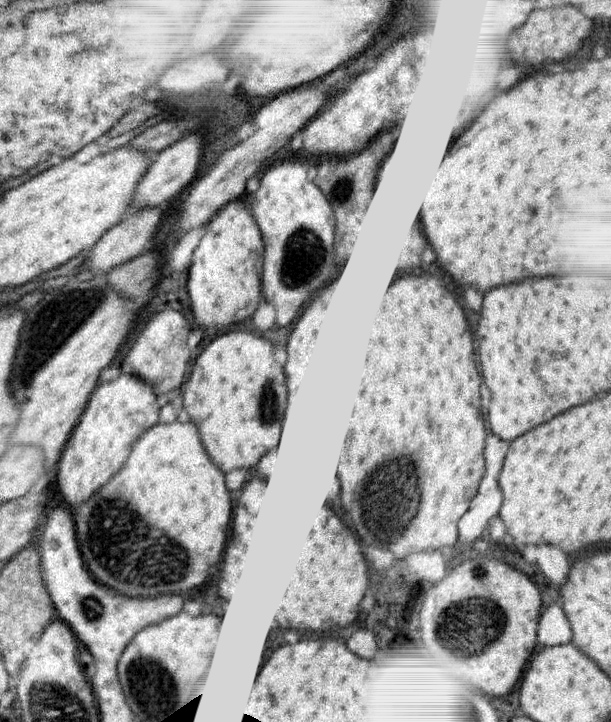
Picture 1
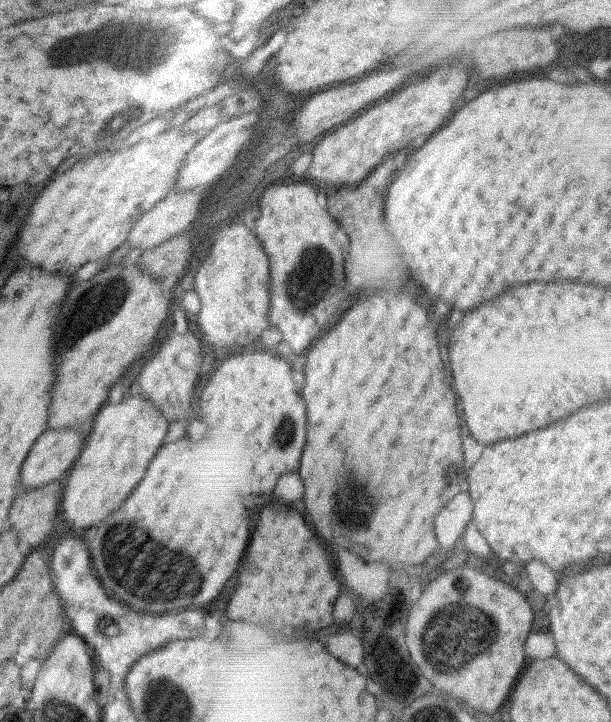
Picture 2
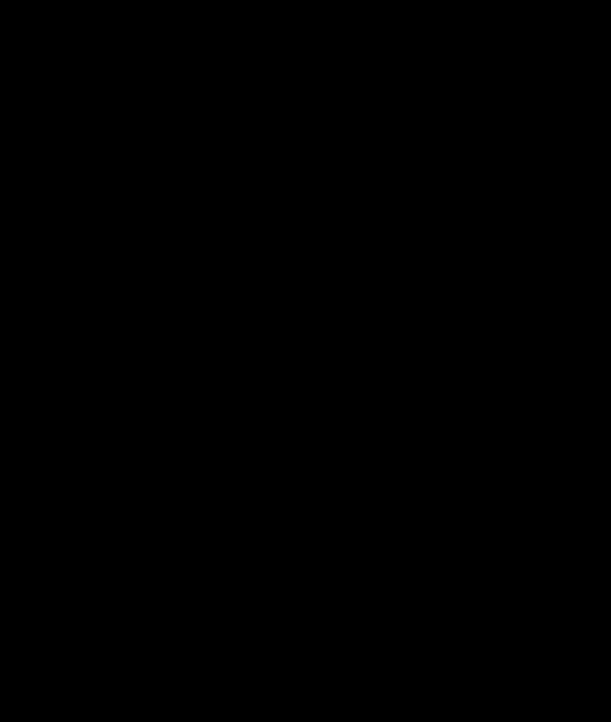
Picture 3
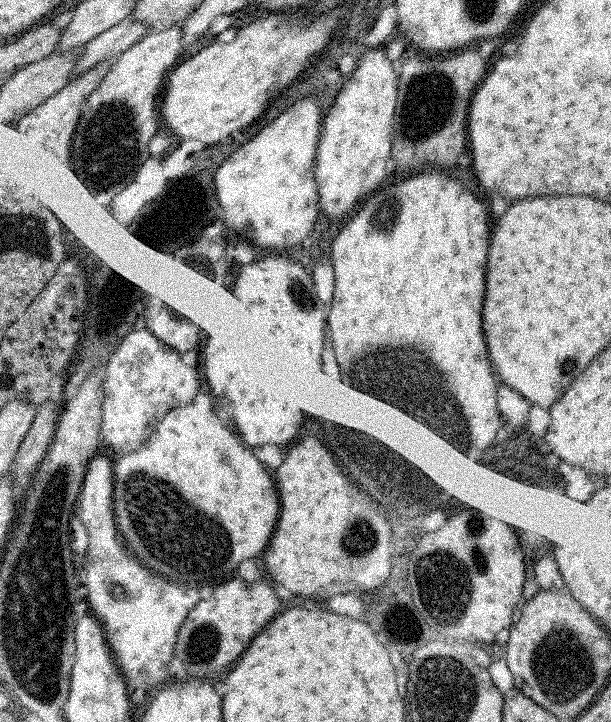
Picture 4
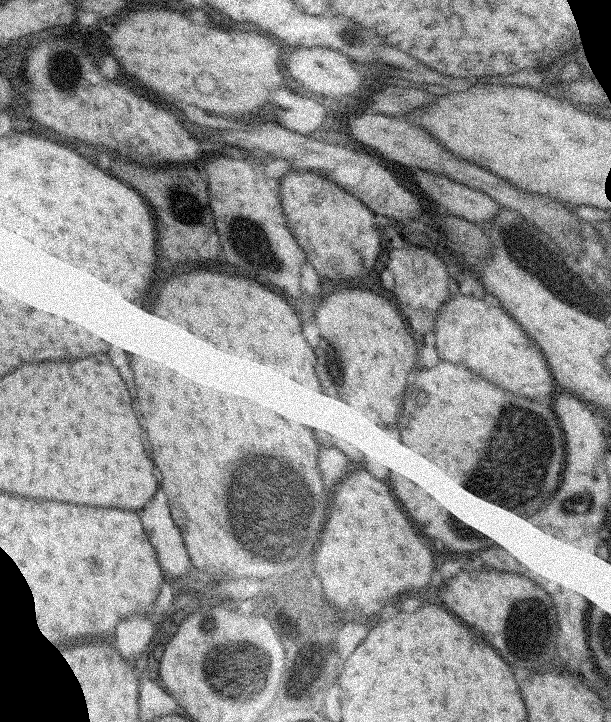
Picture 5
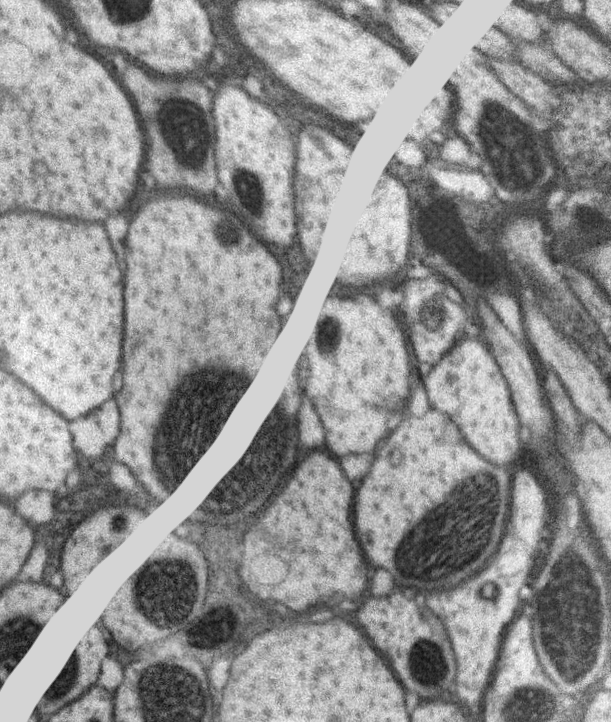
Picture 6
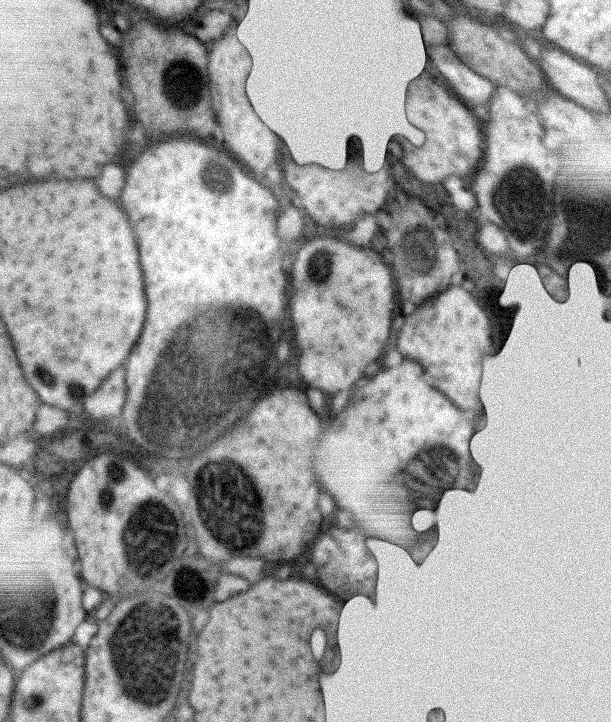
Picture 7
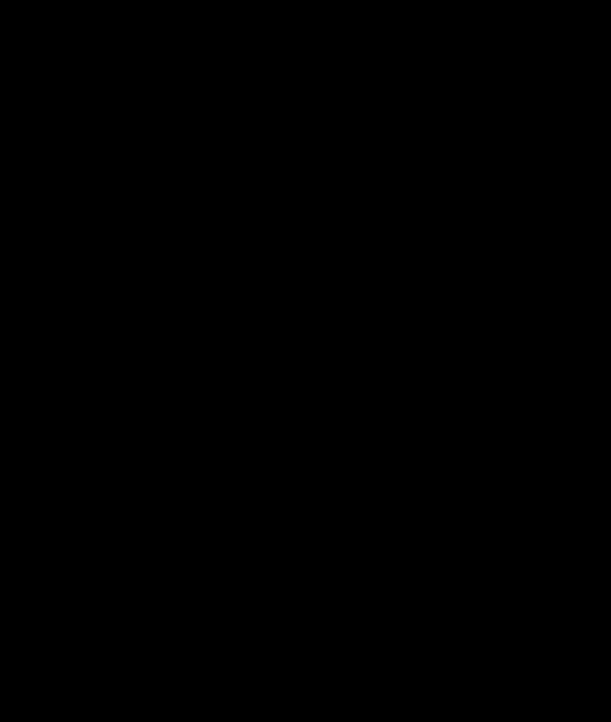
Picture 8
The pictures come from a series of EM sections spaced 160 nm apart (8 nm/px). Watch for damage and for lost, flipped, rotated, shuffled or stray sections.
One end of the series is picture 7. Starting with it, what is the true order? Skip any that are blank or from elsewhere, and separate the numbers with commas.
7, 4, 6, 5, 1, 2

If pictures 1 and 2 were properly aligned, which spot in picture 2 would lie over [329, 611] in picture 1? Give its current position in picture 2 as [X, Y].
[312, 605]

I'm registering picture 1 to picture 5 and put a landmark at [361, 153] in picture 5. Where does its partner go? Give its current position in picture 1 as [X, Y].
[181, 197]

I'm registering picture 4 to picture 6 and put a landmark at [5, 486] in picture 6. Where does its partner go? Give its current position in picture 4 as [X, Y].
[606, 477]

